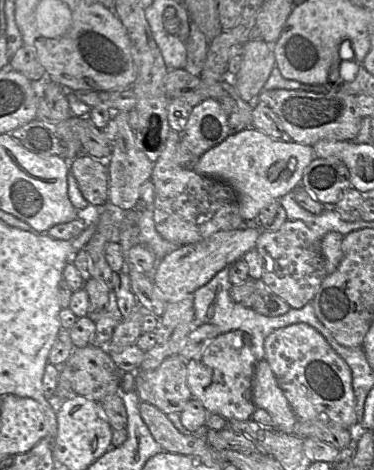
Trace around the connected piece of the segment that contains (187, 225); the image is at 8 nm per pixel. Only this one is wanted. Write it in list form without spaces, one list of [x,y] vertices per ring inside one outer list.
[[[171,130],[164,150],[153,166],[150,181],[154,187],[153,218],[157,232],[164,239],[184,246],[220,231],[241,228],[245,220],[240,214],[235,190],[219,179],[177,165],[175,154],[180,142],[180,134]]]

